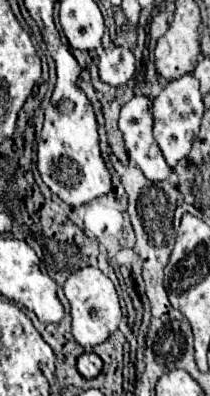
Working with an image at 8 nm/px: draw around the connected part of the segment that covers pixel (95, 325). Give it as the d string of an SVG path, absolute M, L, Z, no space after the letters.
M81 268L77 272L73 272L65 286L65 296L71 304L71 332L75 336L75 340L83 346L83 348L93 348L101 342L105 342L109 338L111 332L115 332L115 328L119 326L121 320L121 306L119 306L119 296L115 292L113 282L99 270L99 268Z

